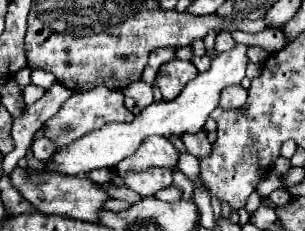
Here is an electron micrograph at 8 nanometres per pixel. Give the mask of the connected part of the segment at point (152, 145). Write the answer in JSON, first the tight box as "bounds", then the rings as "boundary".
{"bounds":[114,136,178,176],"boundary":[[[154,136],[154,138],[146,138],[144,144],[140,144],[138,152],[132,154],[128,160],[116,164],[114,172],[118,176],[124,176],[130,170],[146,170],[152,166],[166,166],[174,170],[176,160],[178,160],[178,152],[170,144],[170,140],[162,136]]]}

